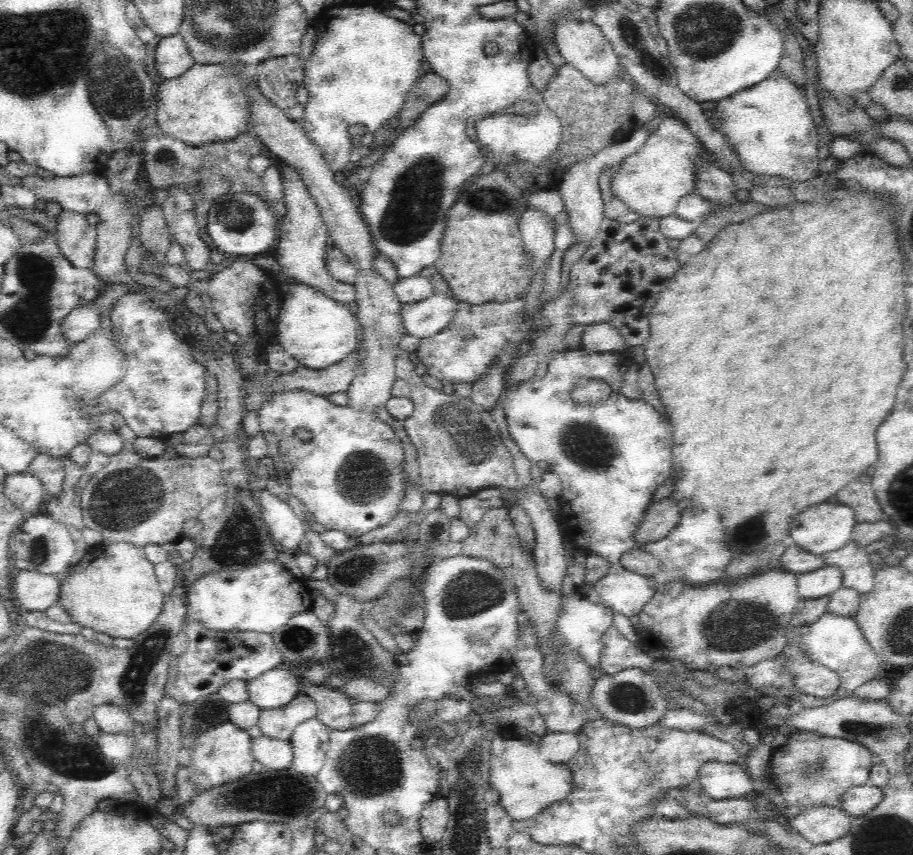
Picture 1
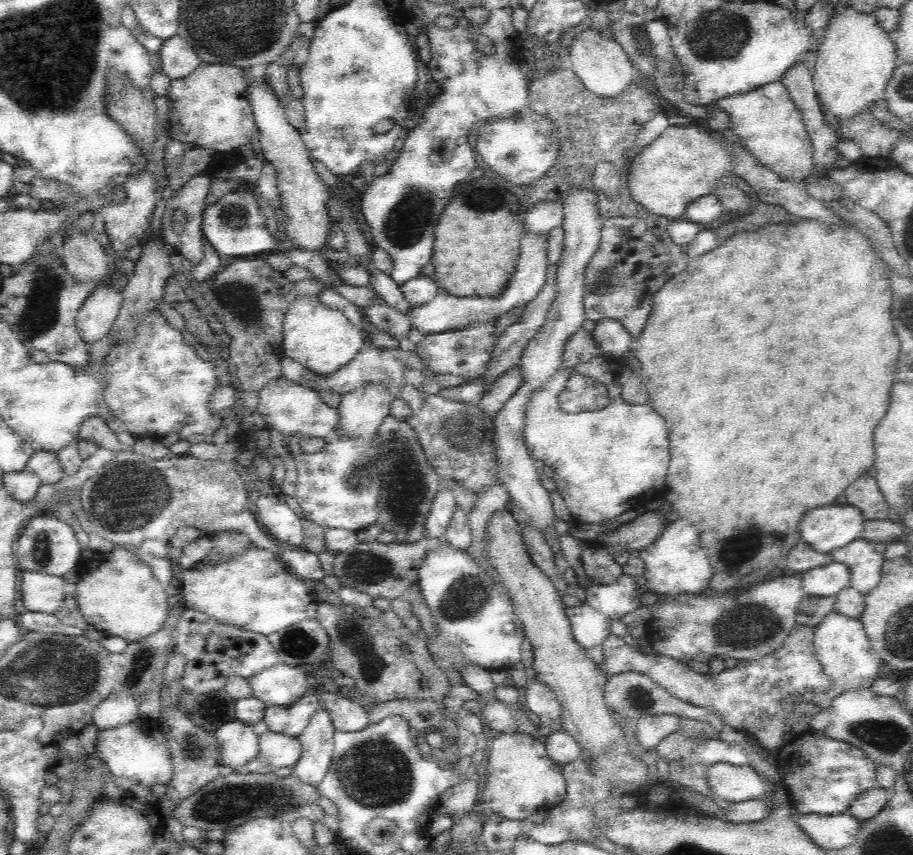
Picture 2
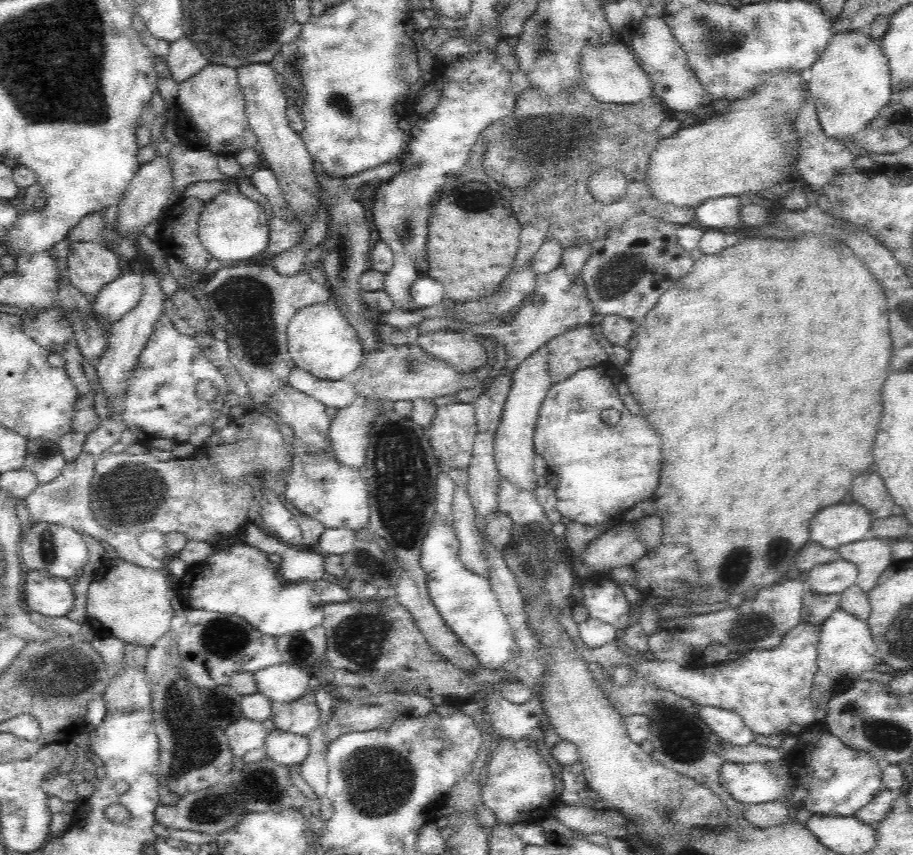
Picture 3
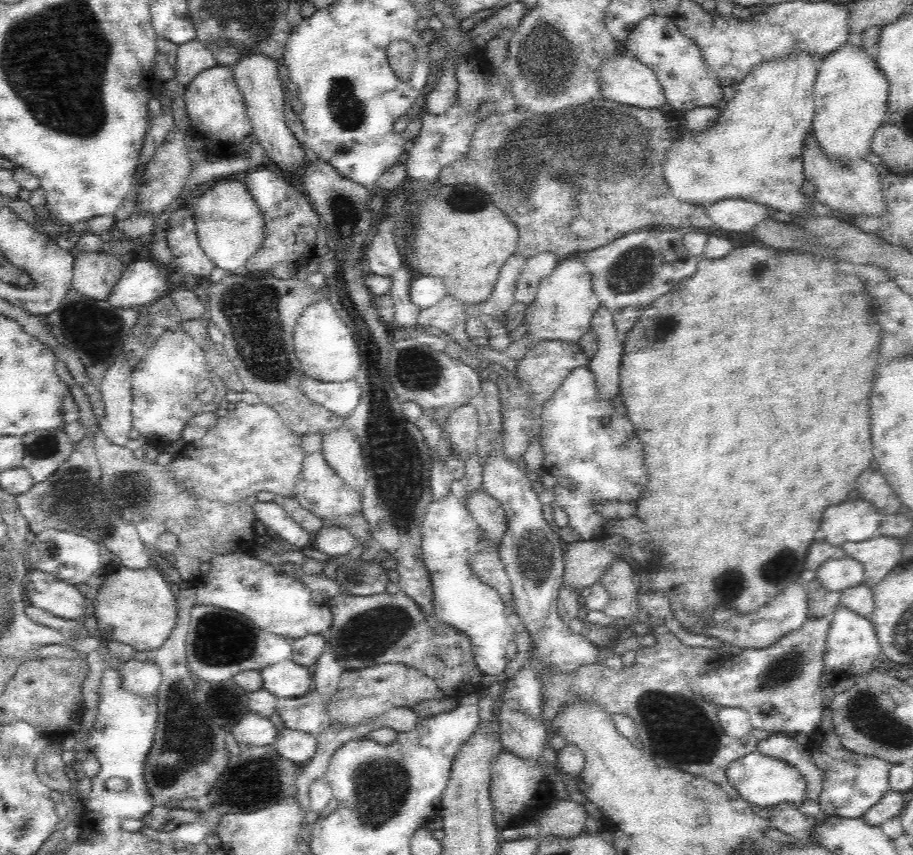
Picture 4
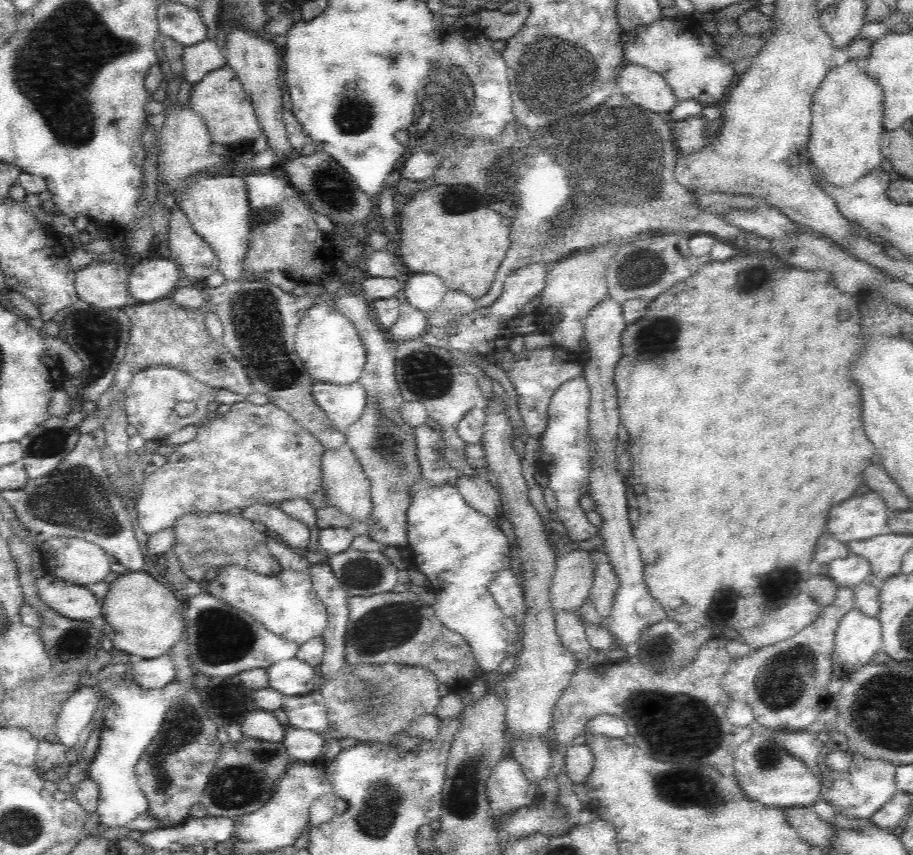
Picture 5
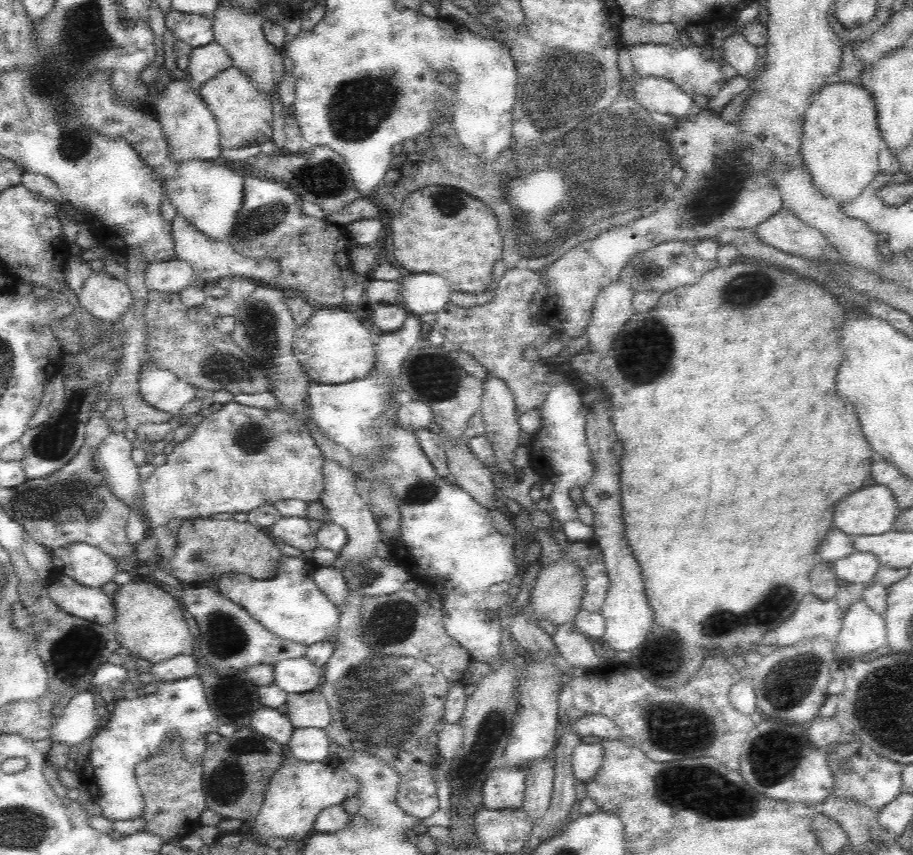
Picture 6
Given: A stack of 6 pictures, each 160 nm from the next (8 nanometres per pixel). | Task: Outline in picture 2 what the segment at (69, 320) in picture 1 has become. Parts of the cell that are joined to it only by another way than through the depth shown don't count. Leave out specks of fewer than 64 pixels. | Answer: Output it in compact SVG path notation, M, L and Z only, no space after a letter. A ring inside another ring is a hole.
M98 285L78 308L76 329L86 344L96 344L112 331L122 304L120 294L116 288Z

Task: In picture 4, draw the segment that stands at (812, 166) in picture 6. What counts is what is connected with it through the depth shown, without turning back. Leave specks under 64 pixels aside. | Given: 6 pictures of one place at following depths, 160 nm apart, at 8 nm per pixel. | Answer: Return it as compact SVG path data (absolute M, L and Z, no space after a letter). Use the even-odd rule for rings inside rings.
M850 42L818 62L813 86L815 114L811 130L822 150L838 162L864 159L871 152L872 136L887 121L889 82L880 72L873 51Z

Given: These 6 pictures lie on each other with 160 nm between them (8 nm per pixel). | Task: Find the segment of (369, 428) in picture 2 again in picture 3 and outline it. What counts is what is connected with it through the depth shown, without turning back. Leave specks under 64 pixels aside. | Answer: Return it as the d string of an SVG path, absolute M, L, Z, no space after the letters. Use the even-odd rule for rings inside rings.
M359 398L337 410L331 420L329 437L338 463L362 468L368 449L369 426L386 404L393 406L392 401Z

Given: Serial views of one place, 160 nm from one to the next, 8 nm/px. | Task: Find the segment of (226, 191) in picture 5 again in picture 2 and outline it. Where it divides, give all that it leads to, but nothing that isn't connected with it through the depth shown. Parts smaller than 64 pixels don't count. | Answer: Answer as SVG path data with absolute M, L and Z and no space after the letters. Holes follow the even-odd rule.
M236 190L206 207L202 223L203 234L218 254L240 258L260 252L268 253L280 249L280 236L268 231L266 220L254 198L254 190Z

